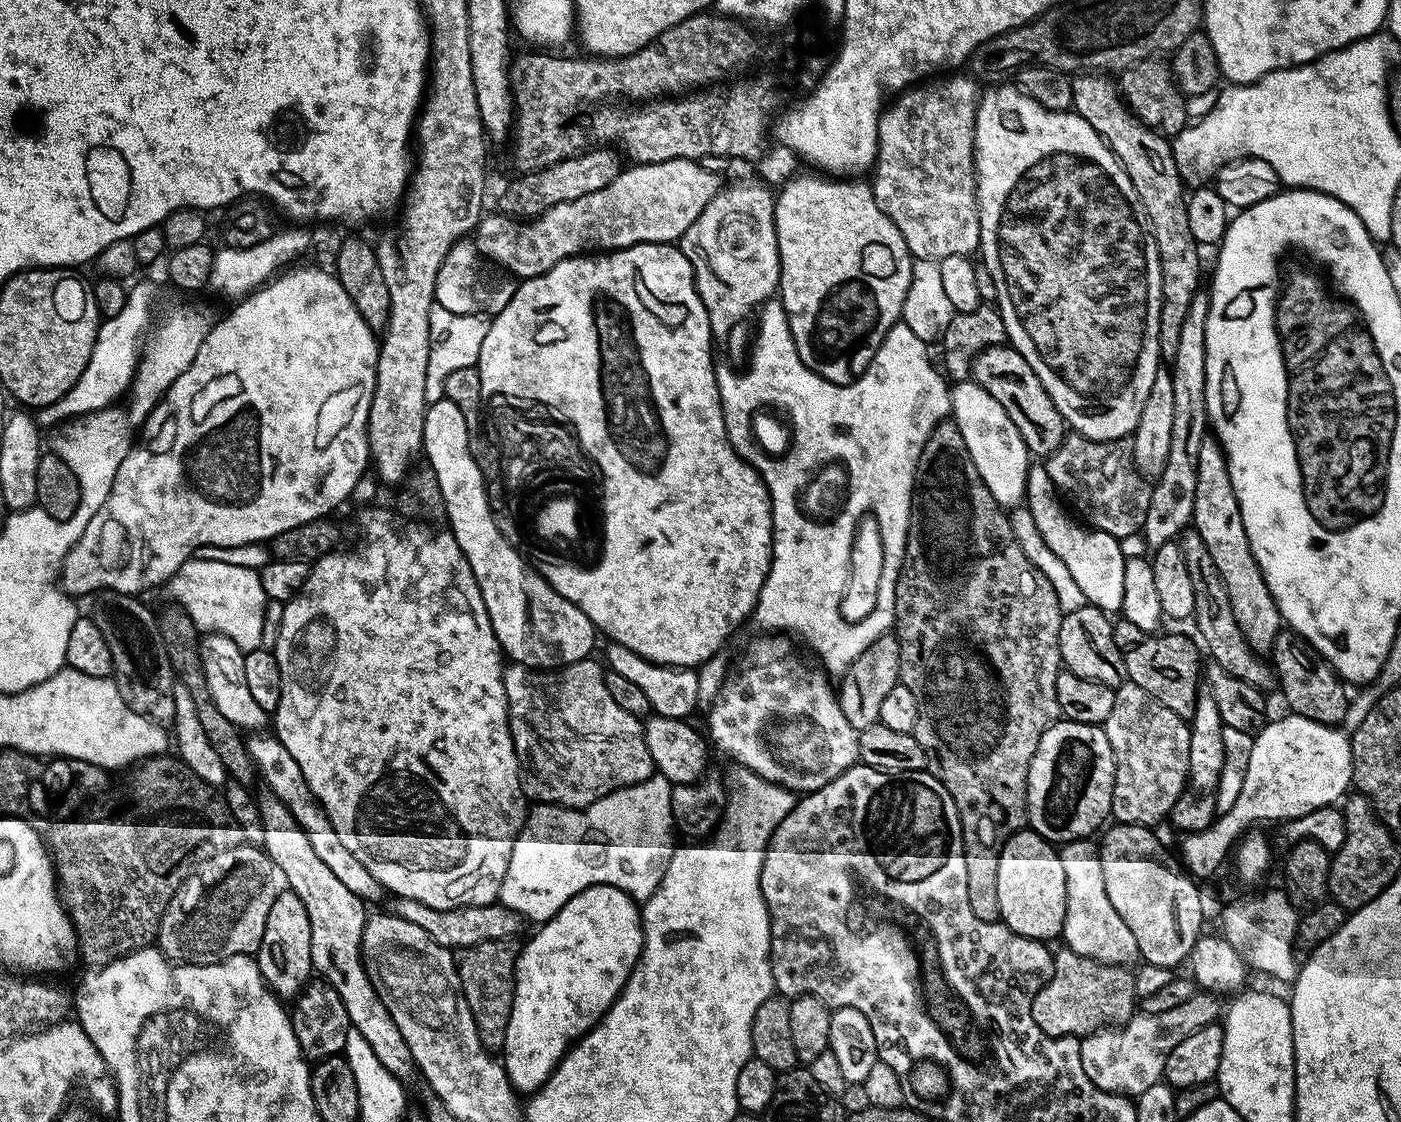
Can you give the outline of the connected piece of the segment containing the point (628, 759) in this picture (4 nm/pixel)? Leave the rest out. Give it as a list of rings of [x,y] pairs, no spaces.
[[[596,658],[579,660],[573,664],[566,664],[562,668],[551,670],[527,668],[525,664],[509,663],[504,670],[504,689],[506,690],[506,702],[508,703],[510,734],[516,747],[516,757],[520,759],[524,794],[529,801],[541,804],[554,804],[561,808],[589,808],[595,800],[600,800],[612,792],[617,792],[619,788],[628,788],[631,784],[648,780],[653,776],[652,759],[650,758],[650,750],[646,750],[646,738],[644,737],[644,725],[641,717],[634,714],[626,714],[626,710],[622,710],[622,706],[618,706],[618,702],[614,702],[610,690],[606,690],[602,664],[600,668],[600,664],[596,661]]]

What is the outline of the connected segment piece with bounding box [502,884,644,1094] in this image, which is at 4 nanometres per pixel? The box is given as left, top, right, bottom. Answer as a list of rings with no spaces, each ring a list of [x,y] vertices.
[[[605,884],[574,894],[558,914],[537,928],[516,960],[514,1006],[502,1049],[508,1080],[520,1094],[538,1091],[568,1049],[607,1014],[644,949],[644,925],[637,901]]]

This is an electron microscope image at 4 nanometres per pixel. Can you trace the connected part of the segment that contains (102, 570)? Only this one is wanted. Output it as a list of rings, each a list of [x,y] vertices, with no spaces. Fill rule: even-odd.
[[[295,268],[288,270],[293,272],[285,271],[277,275],[267,286],[261,286],[239,302],[233,303],[236,305],[221,320],[219,317],[213,323],[202,346],[198,346],[198,354],[194,354],[194,362],[190,362],[186,371],[168,387],[167,394],[148,415],[148,421],[140,429],[132,449],[128,451],[126,458],[122,458],[118,474],[114,474],[114,486],[110,486],[110,494],[102,510],[98,510],[98,514],[90,518],[90,526],[86,526],[82,538],[74,542],[74,546],[70,546],[66,558],[60,562],[58,583],[69,596],[81,598],[87,592],[95,593],[97,590],[144,594],[140,592],[162,583],[163,580],[164,583],[171,581],[174,573],[186,561],[193,559],[193,552],[199,547],[228,548],[270,542],[286,530],[327,517],[340,503],[349,499],[354,484],[370,464],[368,411],[376,385],[376,363],[380,353],[378,336],[373,329],[366,326],[350,294],[342,290],[331,271]]]

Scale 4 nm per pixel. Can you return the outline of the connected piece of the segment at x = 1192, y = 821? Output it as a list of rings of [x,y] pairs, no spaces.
[[[1207,690],[1197,691],[1194,714],[1190,721],[1190,766],[1188,767],[1188,784],[1182,790],[1178,802],[1174,802],[1168,811],[1167,819],[1180,834],[1204,831],[1218,817],[1216,810],[1216,784],[1222,774],[1224,723],[1218,714],[1218,706],[1214,706],[1214,698]]]

